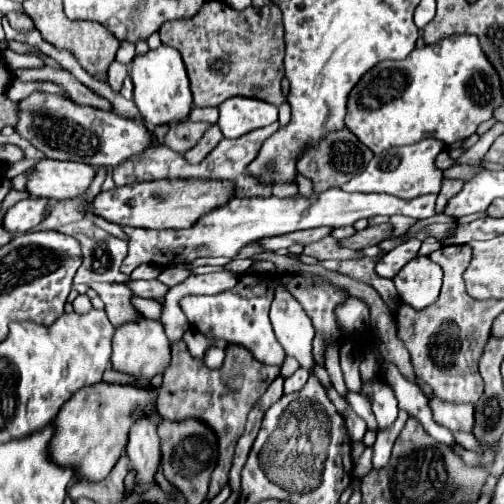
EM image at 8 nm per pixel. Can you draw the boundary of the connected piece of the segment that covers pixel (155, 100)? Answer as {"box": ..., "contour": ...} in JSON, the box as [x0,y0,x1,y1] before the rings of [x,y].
{"box":[130,46,192,126],"contour":[[[160,46],[158,50],[150,50],[144,56],[136,56],[130,68],[130,76],[134,82],[134,104],[138,106],[142,118],[150,126],[160,124],[176,124],[188,118],[192,112],[192,92],[190,82],[184,70],[184,62],[180,60],[178,50],[172,50],[170,46]]]}

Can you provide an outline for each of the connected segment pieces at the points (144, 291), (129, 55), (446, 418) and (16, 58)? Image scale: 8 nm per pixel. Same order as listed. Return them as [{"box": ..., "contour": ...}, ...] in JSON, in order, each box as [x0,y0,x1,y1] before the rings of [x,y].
[{"box":[128,280,168,298],"contour":[[[130,280],[128,286],[136,296],[142,296],[142,298],[156,298],[168,292],[168,286],[164,286],[160,280]]]},{"box":[116,42,134,66],"contour":[[[120,42],[120,48],[118,48],[118,54],[116,54],[116,60],[122,62],[122,64],[126,64],[126,66],[130,66],[132,58],[134,58],[134,44],[130,44],[130,42]]]},{"box":[428,396,474,432],"contour":[[[438,396],[428,398],[432,418],[440,426],[450,428],[452,432],[472,432],[474,426],[474,406],[472,404],[454,404],[454,402],[444,402]]]},{"box":[2,49,42,70],"contour":[[[11,49],[4,50],[2,57],[10,70],[39,68],[42,66],[40,58],[32,55],[18,54]]]}]

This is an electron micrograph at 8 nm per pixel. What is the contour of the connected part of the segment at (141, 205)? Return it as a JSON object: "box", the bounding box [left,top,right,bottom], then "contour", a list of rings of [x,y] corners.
{"box":[88,178,232,230],"contour":[[[162,178],[100,192],[88,206],[88,212],[94,212],[118,226],[180,230],[194,226],[204,214],[208,214],[208,210],[216,210],[216,206],[224,206],[224,202],[230,202],[232,198],[232,182],[204,182],[200,178]]]}

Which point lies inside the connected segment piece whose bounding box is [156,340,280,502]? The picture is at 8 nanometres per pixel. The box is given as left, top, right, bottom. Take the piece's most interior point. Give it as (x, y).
(222, 398)

